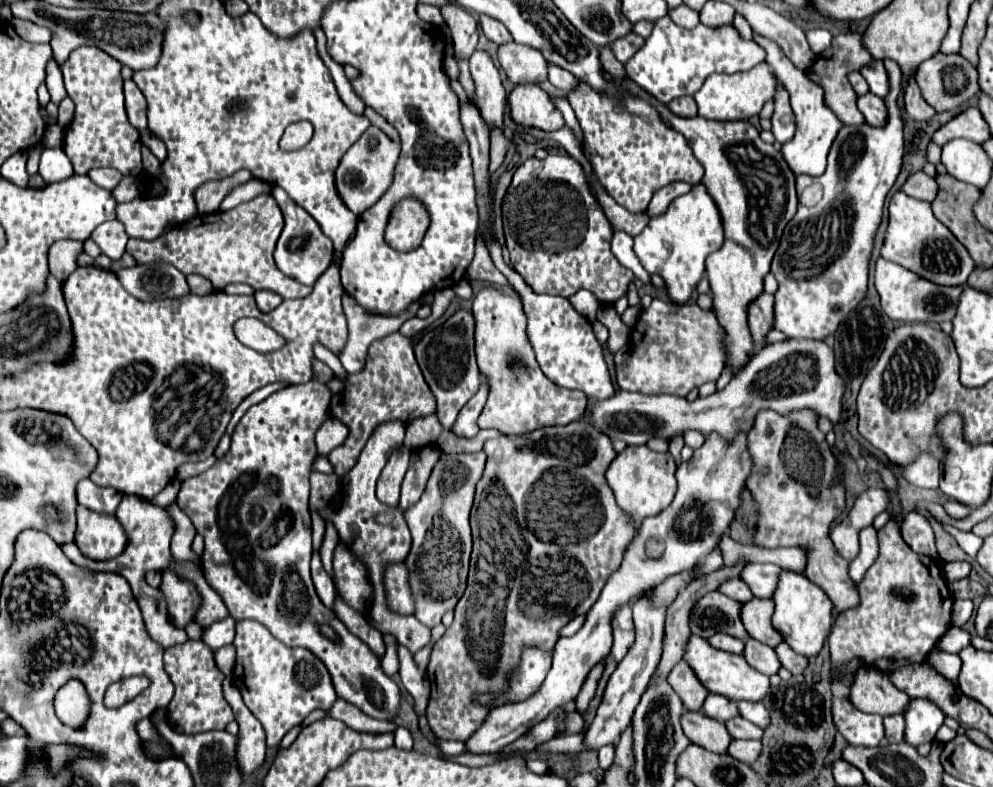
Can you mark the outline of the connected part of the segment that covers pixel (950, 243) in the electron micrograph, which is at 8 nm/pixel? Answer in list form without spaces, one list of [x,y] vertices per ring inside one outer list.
[[[897,191],[889,203],[889,225],[881,247],[881,257],[889,259],[935,285],[965,285],[975,263],[957,237],[935,219],[931,205]]]

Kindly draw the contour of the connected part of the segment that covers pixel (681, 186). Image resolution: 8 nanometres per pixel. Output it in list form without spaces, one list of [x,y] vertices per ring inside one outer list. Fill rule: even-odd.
[[[671,183],[671,185],[667,185],[667,187],[659,189],[659,191],[653,195],[653,199],[651,199],[649,207],[647,207],[649,217],[665,213],[667,205],[669,205],[675,197],[689,193],[689,189],[691,189],[691,185],[689,185],[689,183]]]

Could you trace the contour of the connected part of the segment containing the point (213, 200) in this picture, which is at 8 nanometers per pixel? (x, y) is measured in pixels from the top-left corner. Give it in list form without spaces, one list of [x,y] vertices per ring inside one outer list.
[[[245,169],[237,171],[235,175],[227,177],[227,179],[221,179],[221,181],[209,181],[209,183],[203,183],[197,191],[195,191],[195,199],[197,199],[197,211],[201,215],[205,213],[215,213],[219,211],[219,205],[223,201],[223,197],[229,193],[229,189],[237,183],[245,183],[245,181],[251,181],[253,175],[247,173]]]

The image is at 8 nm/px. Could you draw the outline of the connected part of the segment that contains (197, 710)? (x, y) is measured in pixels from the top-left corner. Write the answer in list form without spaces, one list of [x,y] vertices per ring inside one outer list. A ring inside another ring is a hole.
[[[185,641],[185,645],[173,645],[165,649],[163,657],[165,673],[175,685],[175,695],[167,705],[167,723],[175,733],[195,735],[213,729],[225,729],[233,721],[233,711],[229,703],[225,703],[221,683],[223,673],[217,669],[213,661],[213,651],[203,641]]]

